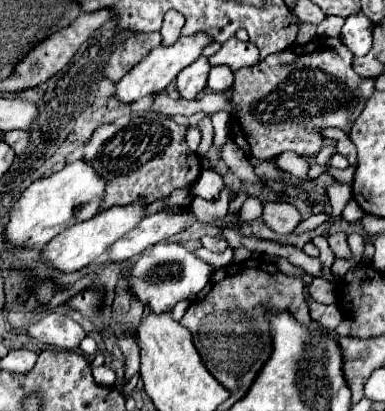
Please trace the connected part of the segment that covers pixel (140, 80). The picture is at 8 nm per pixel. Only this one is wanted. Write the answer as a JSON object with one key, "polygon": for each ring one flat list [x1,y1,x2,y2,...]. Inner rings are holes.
{"polygon":[[195,35,195,37,179,37,173,45,159,45,155,47,143,61,139,61,139,65,135,65,121,81,115,83,115,93,113,97,121,103,135,103,147,95,157,95,161,93,177,75,179,71,183,71,187,65,191,65,193,61,197,61,197,57,201,55,203,47,211,43,211,37,203,35]]}

